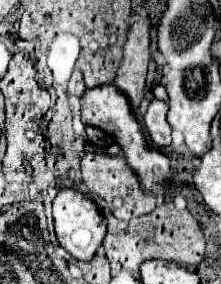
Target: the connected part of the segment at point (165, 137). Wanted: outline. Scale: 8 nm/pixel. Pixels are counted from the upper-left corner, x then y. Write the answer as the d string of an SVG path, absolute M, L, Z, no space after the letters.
M158 99L150 101L148 111L144 115L144 125L148 129L148 135L158 147L168 147L172 143L172 131L166 115L168 115L168 103Z

